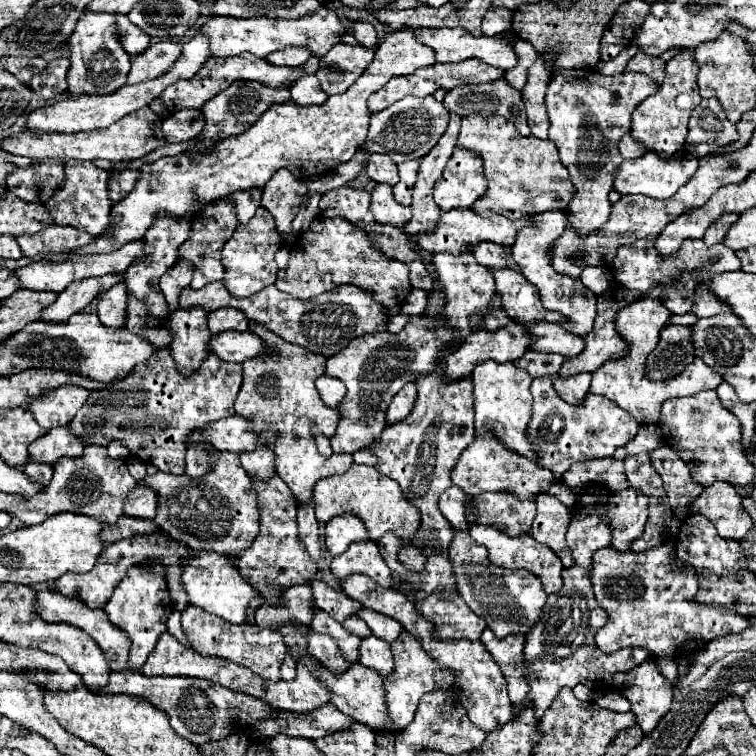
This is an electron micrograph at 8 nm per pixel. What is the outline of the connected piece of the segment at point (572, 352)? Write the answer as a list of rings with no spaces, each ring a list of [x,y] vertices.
[[[539,322],[539,324],[529,324],[527,330],[533,336],[533,350],[537,352],[555,352],[563,354],[565,358],[575,358],[585,348],[581,336],[569,334],[559,324]]]

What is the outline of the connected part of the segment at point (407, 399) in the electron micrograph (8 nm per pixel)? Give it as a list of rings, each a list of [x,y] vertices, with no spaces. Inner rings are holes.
[[[409,382],[391,400],[391,404],[387,408],[387,424],[395,424],[395,422],[405,420],[411,414],[415,400],[417,400],[417,386],[415,386],[415,382]]]

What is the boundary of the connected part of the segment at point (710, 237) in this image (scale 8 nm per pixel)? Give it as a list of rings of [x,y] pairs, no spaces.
[[[723,214],[721,220],[717,220],[713,226],[709,226],[709,230],[707,230],[705,236],[703,236],[703,242],[705,242],[707,246],[713,246],[713,244],[723,242],[725,234],[729,232],[731,224],[737,222],[737,218],[739,218],[739,214]]]

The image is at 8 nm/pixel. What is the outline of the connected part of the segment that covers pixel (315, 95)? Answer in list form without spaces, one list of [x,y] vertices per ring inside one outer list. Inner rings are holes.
[[[309,76],[309,78],[297,78],[297,82],[293,82],[291,100],[301,106],[321,104],[327,100],[327,94],[321,90],[319,80],[315,76]]]

